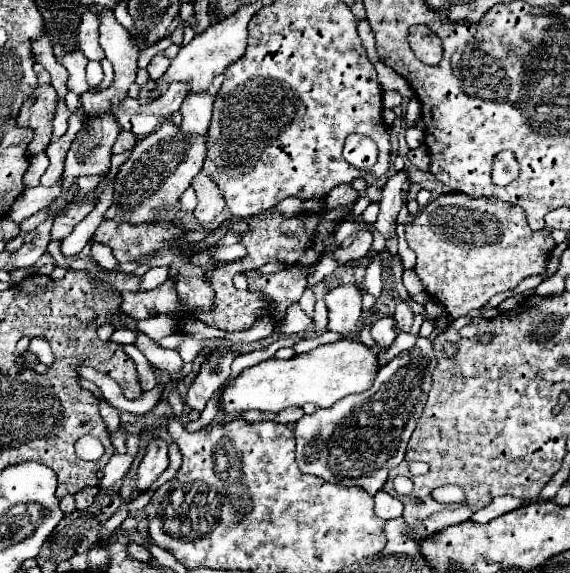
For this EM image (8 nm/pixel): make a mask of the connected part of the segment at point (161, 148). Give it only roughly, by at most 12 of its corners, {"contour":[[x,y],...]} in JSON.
{"contour":[[172,118],[136,142],[104,220],[162,222],[206,156]]}

